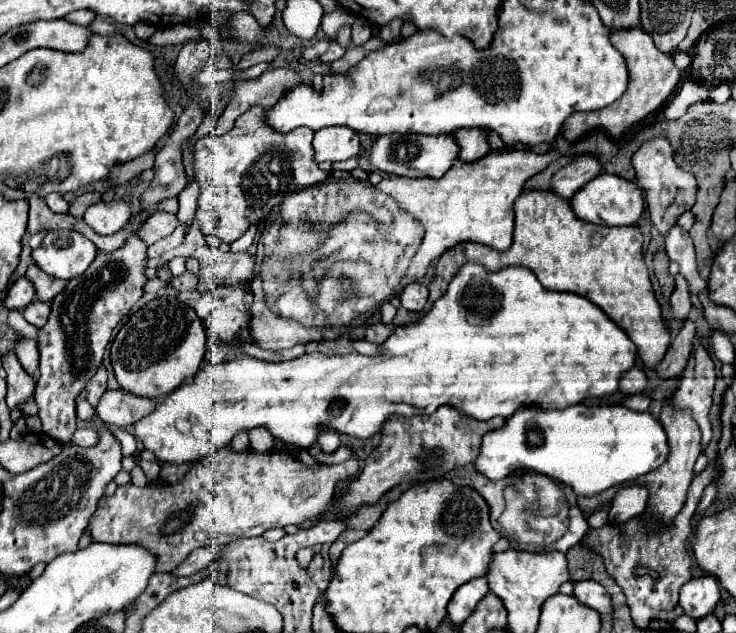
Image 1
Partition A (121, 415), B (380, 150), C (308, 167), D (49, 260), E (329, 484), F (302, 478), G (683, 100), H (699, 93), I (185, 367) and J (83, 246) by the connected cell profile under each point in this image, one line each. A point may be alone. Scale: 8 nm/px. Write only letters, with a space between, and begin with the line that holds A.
A
B
C
D J
E F
G H
I

